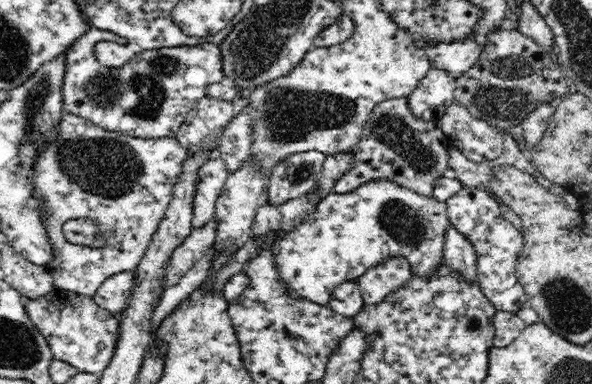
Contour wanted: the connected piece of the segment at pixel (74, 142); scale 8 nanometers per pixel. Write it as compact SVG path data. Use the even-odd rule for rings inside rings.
M68 113L59 133L54 142L45 146L35 170L35 184L52 211L50 239L58 249L58 256L47 270L54 277L55 287L94 296L110 276L137 268L146 256L172 200L174 180L189 150L175 138L126 136ZM70 220L90 220L97 227L101 244L94 247L70 243L64 233L64 224Z

